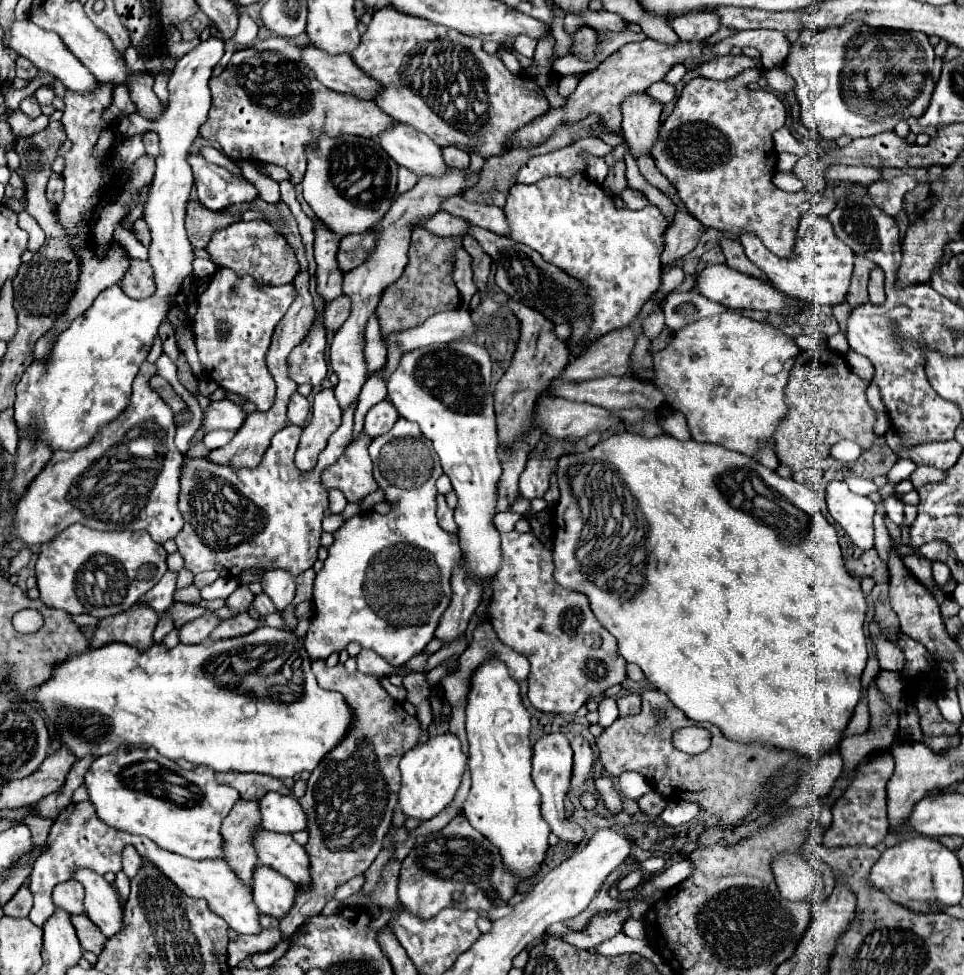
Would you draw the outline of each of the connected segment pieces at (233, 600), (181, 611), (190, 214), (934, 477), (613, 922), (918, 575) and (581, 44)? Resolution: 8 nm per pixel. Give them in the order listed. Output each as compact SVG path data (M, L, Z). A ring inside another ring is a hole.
M239 585L237 591L233 591L233 595L227 597L227 605L233 607L235 611L247 611L251 601L253 601L253 597L255 595L251 593L251 589L247 585Z
M175 603L175 605L169 609L169 613L171 613L173 619L175 619L175 627L183 627L185 623L201 617L203 611L205 611L205 609L203 609L201 605L193 605L193 603Z
M189 201L187 203L187 233L189 233L189 241L195 247L205 247L207 241L211 239L211 233L219 227L227 227L231 223L239 221L237 215L223 215L217 211L209 211L207 207L203 207L199 201Z
M917 467L915 473L911 473L909 479L911 479L915 489L921 489L923 485L939 481L941 477L945 477L945 471L937 471L937 469L931 469L931 467Z
M621 907L617 911L607 911L605 917L599 917L595 919L589 927L585 927L583 933L569 933L569 935L561 935L565 941L573 943L575 947L581 947L581 949L591 949L591 947L597 947L603 939L607 937L613 937L615 933L621 931L623 923L631 917L629 909Z
M907 555L907 557L903 557L903 563L911 571L911 575L915 579L919 579L921 583L929 583L931 581L931 565L929 565L927 559L919 559L915 555Z
M579 27L575 33L571 33L573 45L569 47L569 53L579 57L581 61L593 61L595 51L599 45L599 33L591 27Z

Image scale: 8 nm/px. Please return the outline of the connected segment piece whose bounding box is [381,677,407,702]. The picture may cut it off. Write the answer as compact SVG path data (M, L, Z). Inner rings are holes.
M388 677L382 678L381 684L393 699L399 702L405 700L407 692L403 686L392 685Z

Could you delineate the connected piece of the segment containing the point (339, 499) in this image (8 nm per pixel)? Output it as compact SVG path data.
M329 489L327 491L329 493L329 510L332 514L339 514L343 509L345 509L345 505L347 505L347 499L345 499L345 495L341 493L341 491L337 491L337 489Z

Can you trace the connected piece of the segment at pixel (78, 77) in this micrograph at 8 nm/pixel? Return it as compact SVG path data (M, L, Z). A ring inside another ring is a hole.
M29 19L27 21L15 21L11 31L3 35L3 43L7 43L19 55L27 57L39 71L49 73L55 79L59 79L71 91L85 93L85 91L97 89L97 79L93 79L93 73L89 73L89 69L85 65L81 65L81 61L65 47L65 43L61 43L61 37L53 31L45 31L45 29L37 27Z

